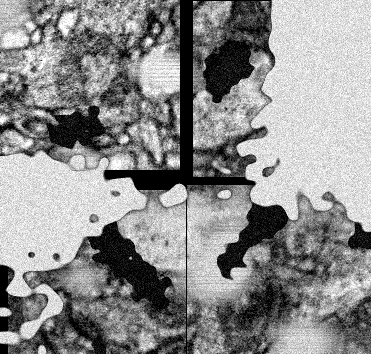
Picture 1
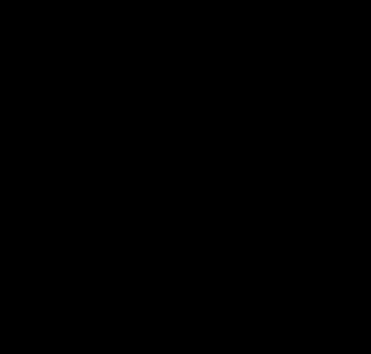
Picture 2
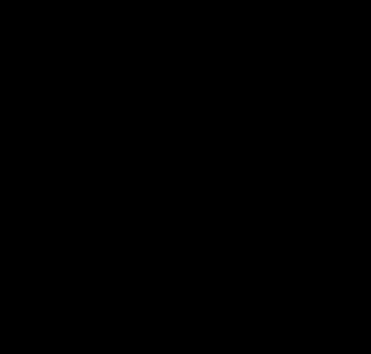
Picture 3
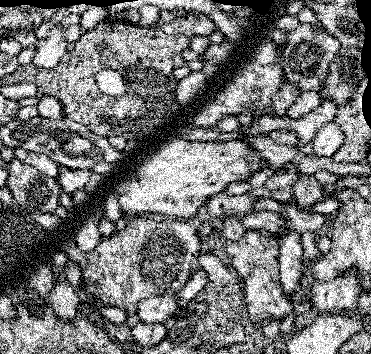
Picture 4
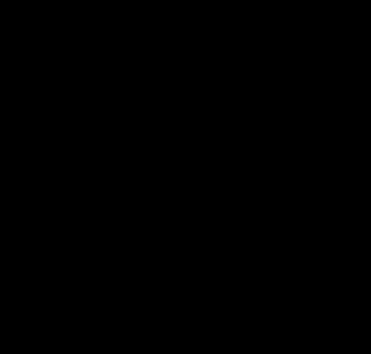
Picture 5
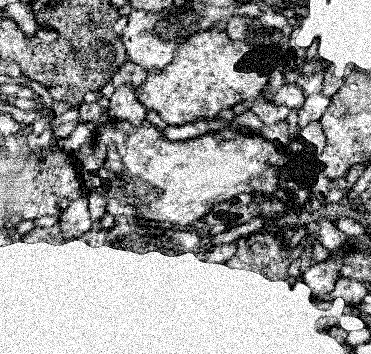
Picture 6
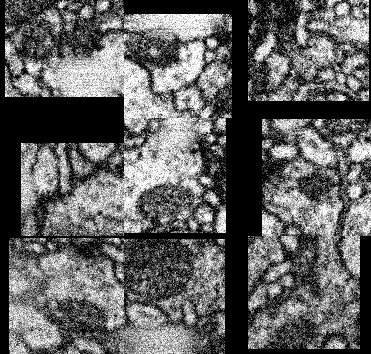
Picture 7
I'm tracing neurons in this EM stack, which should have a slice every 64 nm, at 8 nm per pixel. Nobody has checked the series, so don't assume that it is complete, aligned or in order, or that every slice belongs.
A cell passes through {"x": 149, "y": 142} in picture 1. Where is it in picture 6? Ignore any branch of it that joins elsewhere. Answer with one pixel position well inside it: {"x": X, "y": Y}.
{"x": 124, "y": 106}

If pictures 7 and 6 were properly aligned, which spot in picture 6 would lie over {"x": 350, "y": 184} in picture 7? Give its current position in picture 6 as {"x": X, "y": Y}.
{"x": 12, "y": 158}

